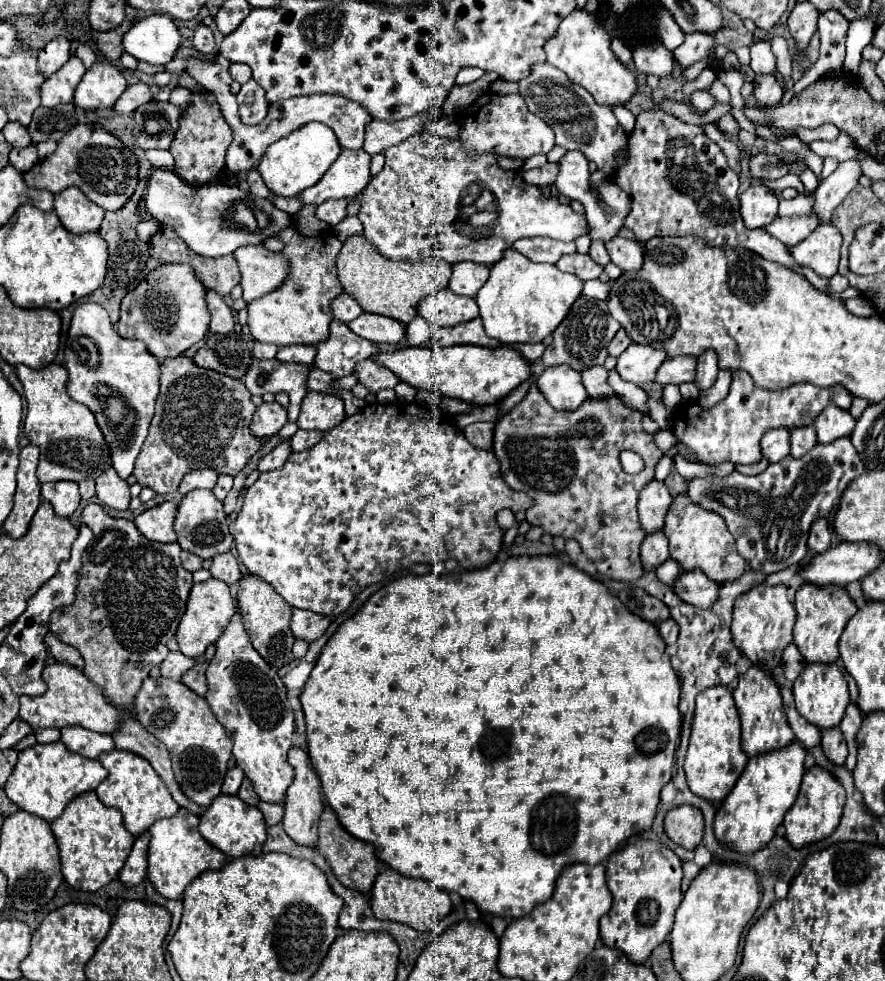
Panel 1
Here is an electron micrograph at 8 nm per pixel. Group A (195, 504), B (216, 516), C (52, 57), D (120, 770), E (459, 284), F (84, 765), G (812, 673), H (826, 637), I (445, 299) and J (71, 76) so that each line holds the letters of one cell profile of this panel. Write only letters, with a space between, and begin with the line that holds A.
A B
C
D
E
F
G
H
I
J

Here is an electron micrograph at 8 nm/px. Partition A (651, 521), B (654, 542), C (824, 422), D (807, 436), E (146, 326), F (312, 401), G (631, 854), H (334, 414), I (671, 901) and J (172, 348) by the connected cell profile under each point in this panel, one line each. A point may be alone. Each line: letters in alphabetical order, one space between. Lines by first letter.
A
B
C
D
E J
F H
G I

